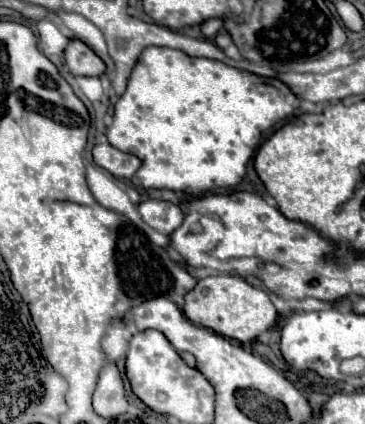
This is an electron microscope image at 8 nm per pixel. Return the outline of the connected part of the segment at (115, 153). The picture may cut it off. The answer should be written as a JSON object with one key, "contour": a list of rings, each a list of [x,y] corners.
{"contour":[[[110,143],[96,145],[92,149],[92,155],[94,155],[96,165],[106,169],[114,177],[122,177],[122,179],[130,179],[138,171],[138,167],[142,165],[142,161],[136,155],[124,153],[120,149],[112,147]]]}

